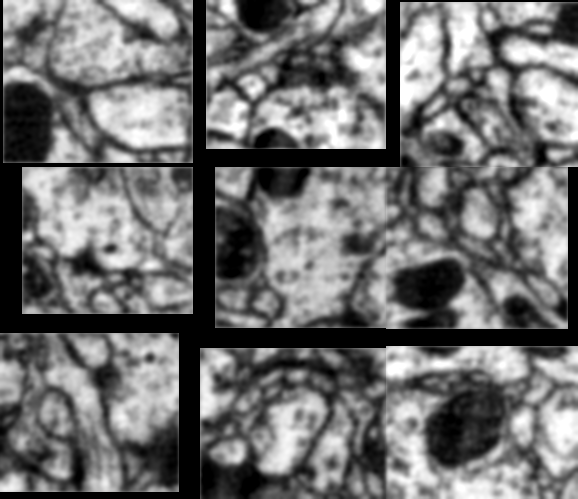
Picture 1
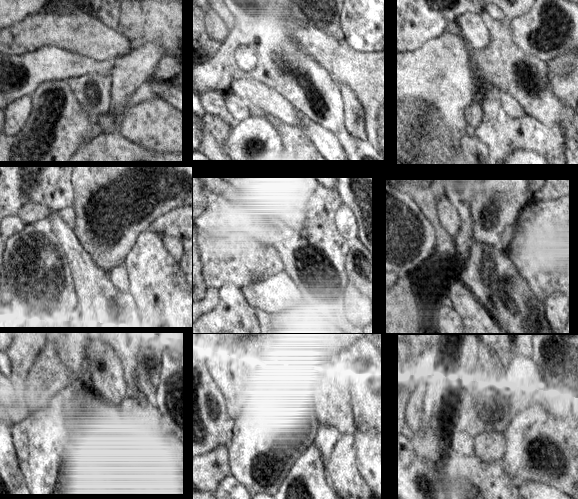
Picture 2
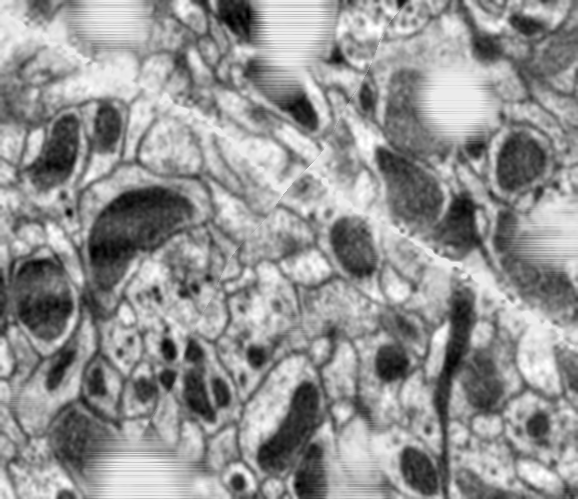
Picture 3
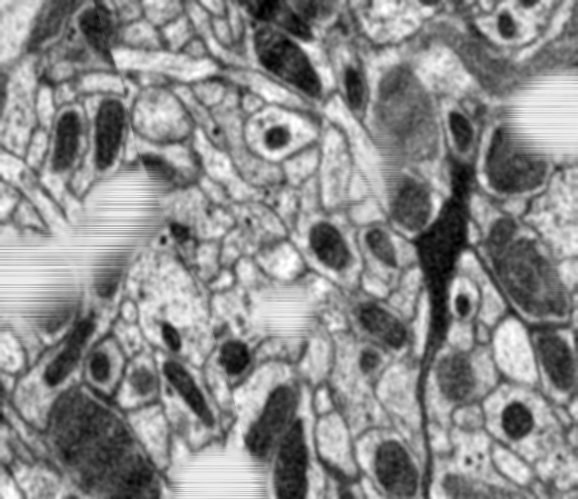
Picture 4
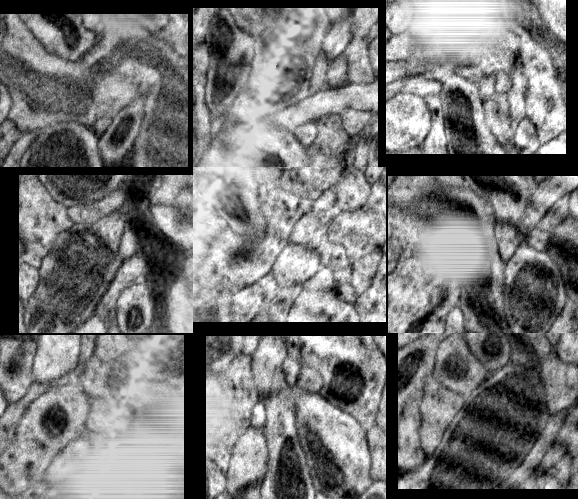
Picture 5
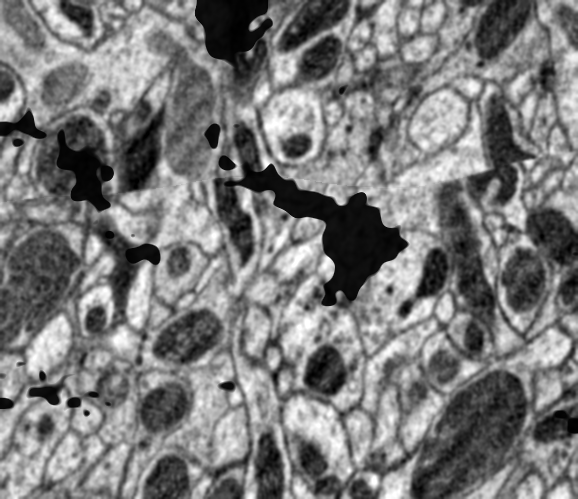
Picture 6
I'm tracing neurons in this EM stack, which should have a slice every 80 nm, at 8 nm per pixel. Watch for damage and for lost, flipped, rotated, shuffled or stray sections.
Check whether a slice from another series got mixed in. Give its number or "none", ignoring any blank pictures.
1

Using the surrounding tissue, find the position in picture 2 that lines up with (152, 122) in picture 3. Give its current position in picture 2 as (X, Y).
(133, 97)

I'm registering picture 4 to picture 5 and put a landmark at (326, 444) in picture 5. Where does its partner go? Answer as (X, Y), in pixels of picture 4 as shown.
(254, 418)

